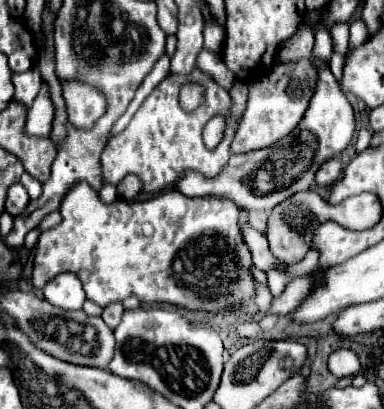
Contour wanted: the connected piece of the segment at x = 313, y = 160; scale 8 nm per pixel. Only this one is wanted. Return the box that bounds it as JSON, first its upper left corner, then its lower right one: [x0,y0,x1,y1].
[176,26,356,212]

